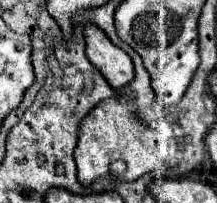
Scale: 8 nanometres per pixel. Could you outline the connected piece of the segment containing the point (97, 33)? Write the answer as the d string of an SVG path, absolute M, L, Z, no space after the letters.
M87 23L83 29L85 43L87 43L87 59L101 71L105 73L105 79L109 79L113 89L125 87L129 81L133 81L135 71L133 71L133 61L131 57L113 45L109 37L97 27Z

